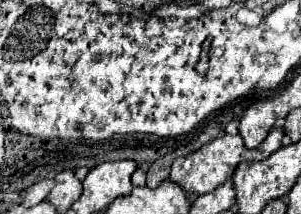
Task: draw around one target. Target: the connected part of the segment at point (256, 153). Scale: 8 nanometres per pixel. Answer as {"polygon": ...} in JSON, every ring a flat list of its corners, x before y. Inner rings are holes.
{"polygon":[[273,127,271,133,267,135,267,139,255,147,255,149,247,149,243,145,243,139,241,135,219,135,215,137,213,141,205,143,201,149,185,155,185,157,179,157,175,159,173,167,171,167,171,175,169,179,173,183,177,183,179,187,183,187,183,191,187,193,197,193,197,195,203,195,203,193,211,193,213,189,217,189,221,183,229,181,237,163,241,161,261,161,261,159,267,159,271,153,275,153,279,147,281,147,281,141,283,141,283,129,281,127]]}

